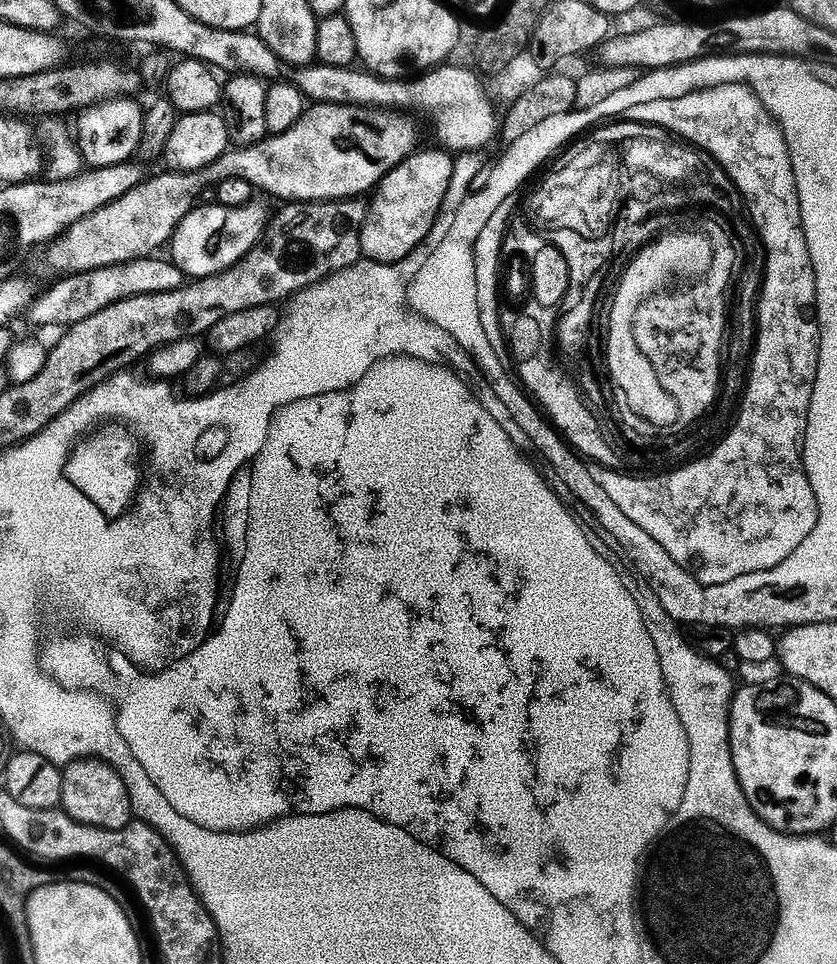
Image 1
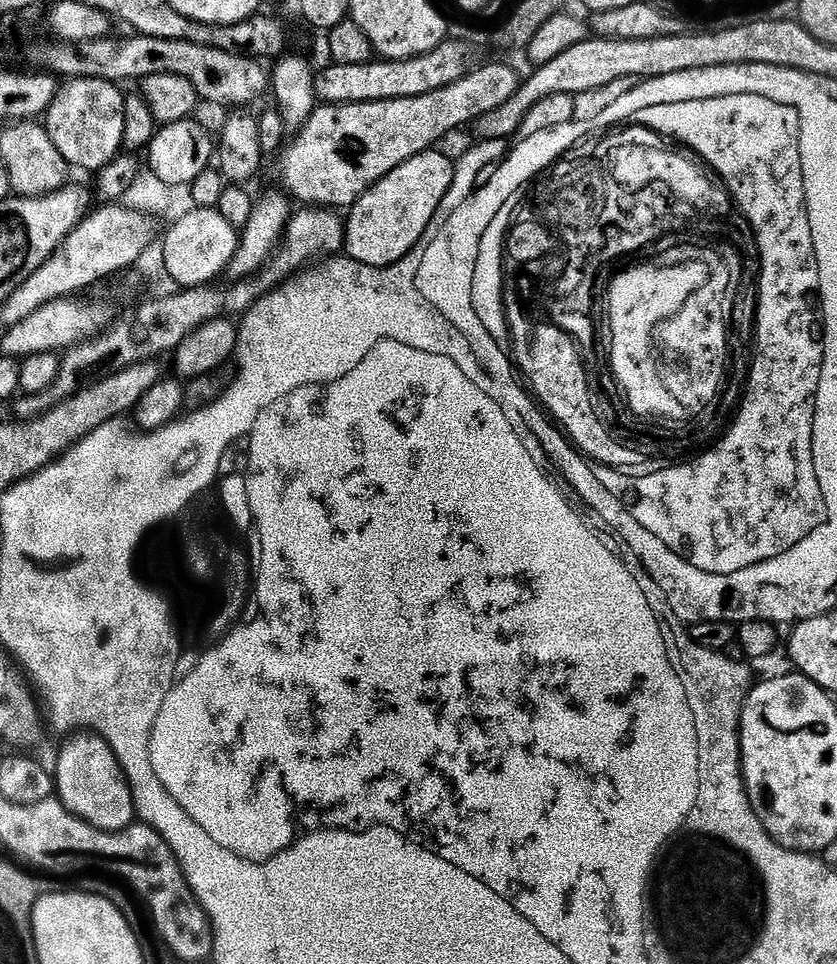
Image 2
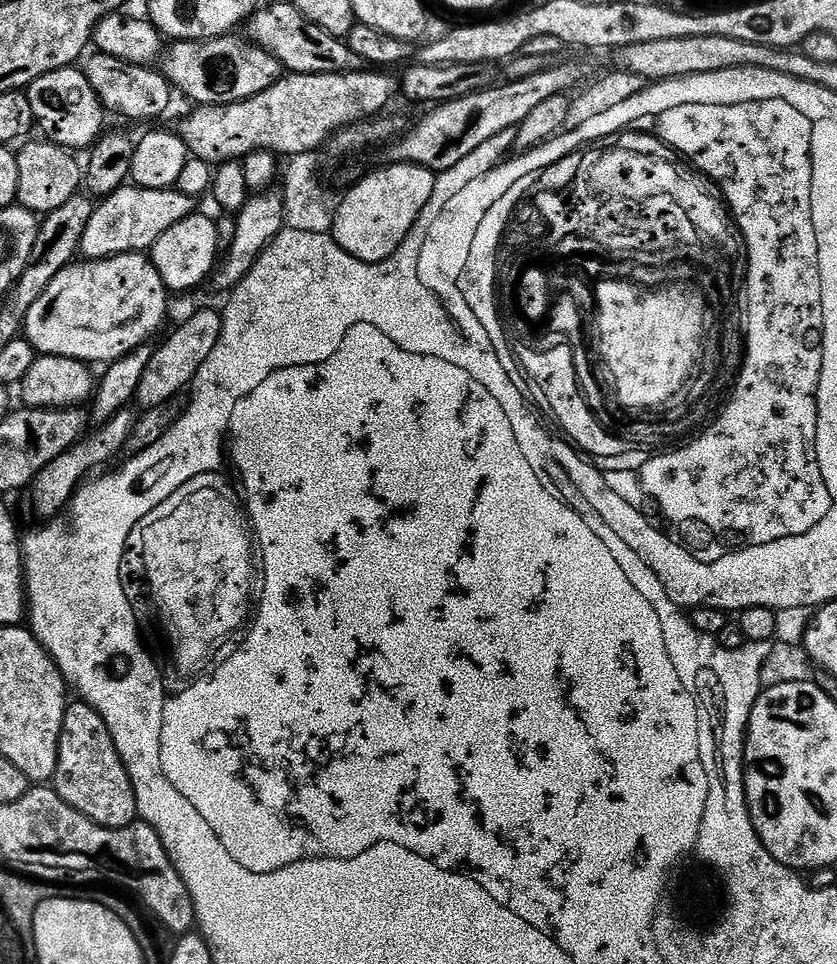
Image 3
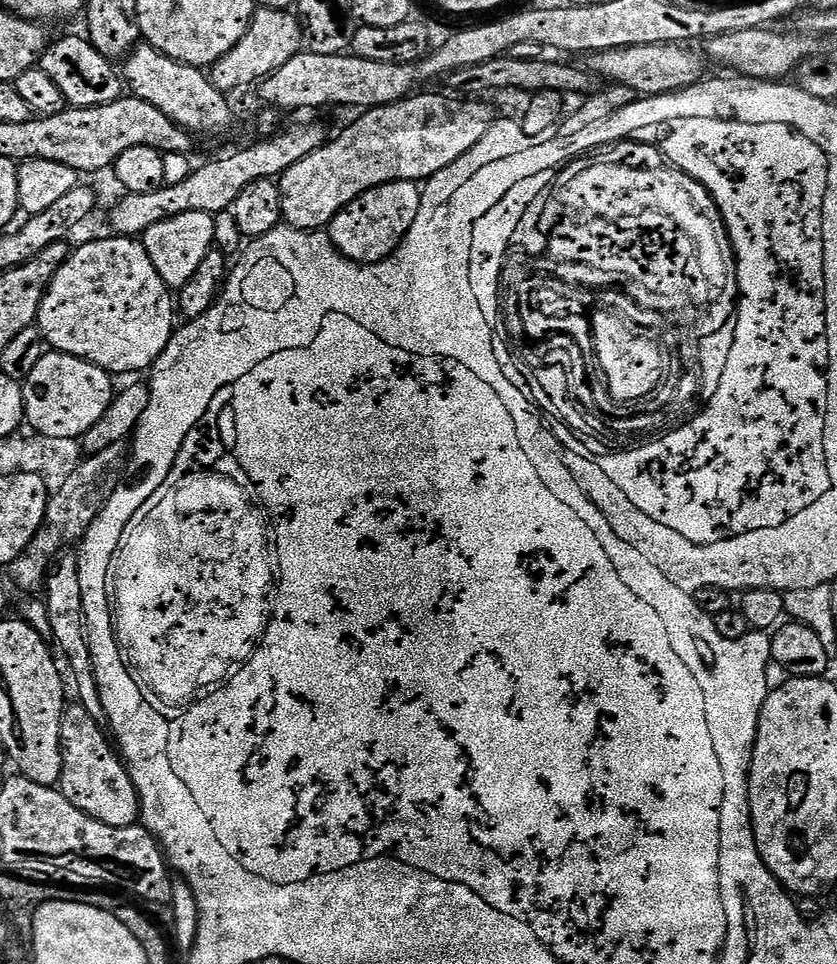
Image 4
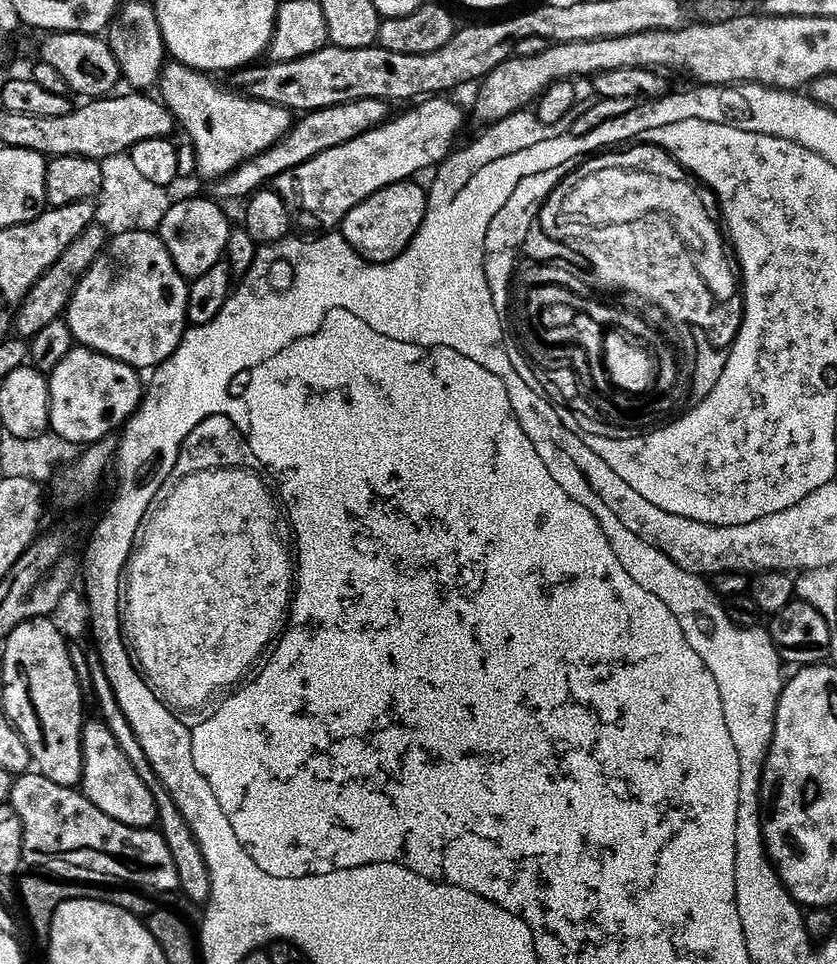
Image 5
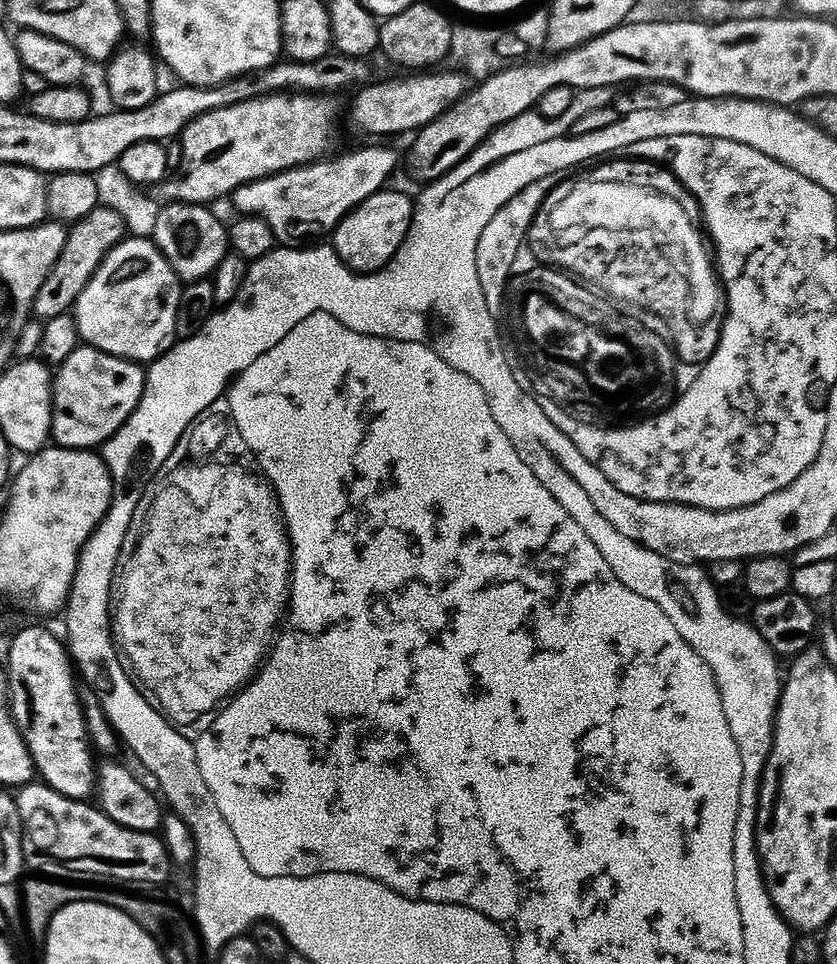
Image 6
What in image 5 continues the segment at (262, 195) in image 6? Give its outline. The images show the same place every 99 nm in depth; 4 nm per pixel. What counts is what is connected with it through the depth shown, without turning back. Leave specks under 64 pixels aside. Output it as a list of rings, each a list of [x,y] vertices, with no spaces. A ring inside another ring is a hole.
[[[425,99],[412,106],[417,108],[401,116],[393,115],[350,142],[334,146],[334,150],[326,150],[302,166],[277,176],[274,188],[284,199],[289,217],[309,228],[312,234],[335,229],[332,228],[335,224],[336,227],[343,225],[344,215],[378,190],[411,181],[419,172],[443,164],[457,147],[456,135],[464,124],[463,114],[446,99]]]

